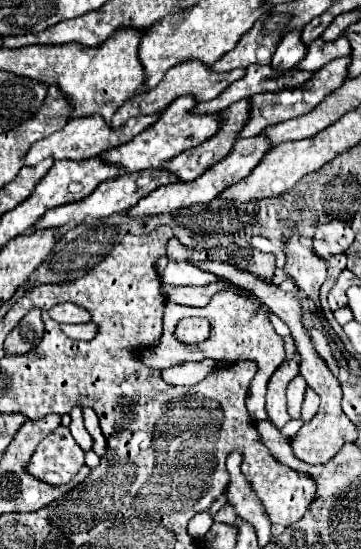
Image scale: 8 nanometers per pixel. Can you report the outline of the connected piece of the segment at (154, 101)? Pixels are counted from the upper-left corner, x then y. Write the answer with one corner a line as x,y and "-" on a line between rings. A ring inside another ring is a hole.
182,61
178,65
174,65
172,69
168,69
166,77
160,81
158,87
142,93
140,97
134,97
132,101
126,101
114,115
112,119
112,127
118,129
122,123
126,123
130,117
138,117
138,115
152,115
152,113
160,113
162,109
166,109
166,105
170,105
174,99
178,99
180,95
188,95
192,93
198,101
210,101
216,99
230,83
242,79
246,75
246,69
234,69
230,73
214,73
212,67
202,65
202,61

